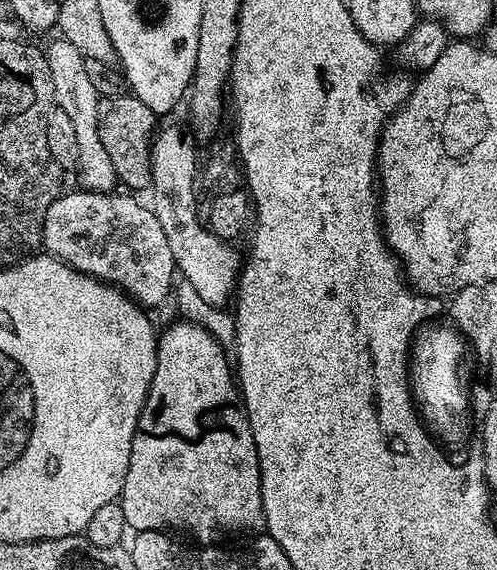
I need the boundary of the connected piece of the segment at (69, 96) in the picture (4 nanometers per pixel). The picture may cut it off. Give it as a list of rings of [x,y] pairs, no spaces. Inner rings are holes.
[[[57,37],[50,47],[44,48],[45,60],[51,69],[53,82],[53,98],[56,106],[65,110],[68,126],[73,128],[73,140],[77,142],[77,165],[75,174],[82,188],[87,191],[112,192],[119,180],[115,173],[115,165],[111,165],[111,157],[107,157],[107,149],[103,149],[103,141],[99,141],[97,128],[97,101],[95,85],[91,85],[87,77],[85,56],[71,41]]]

